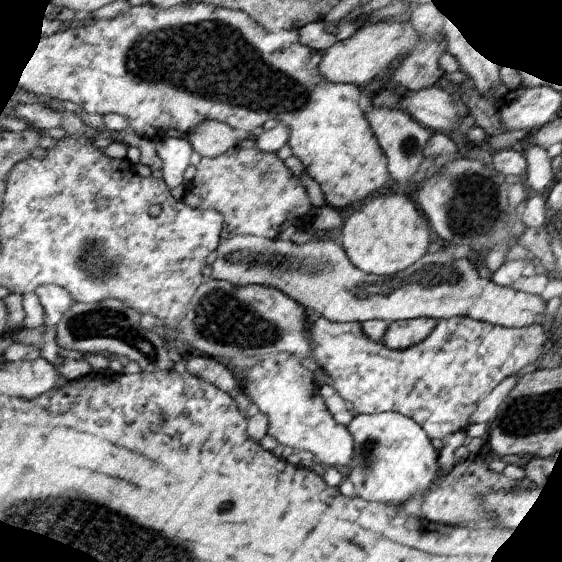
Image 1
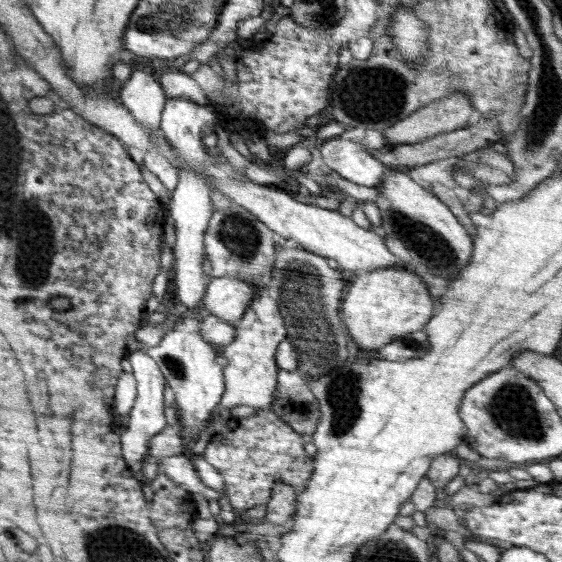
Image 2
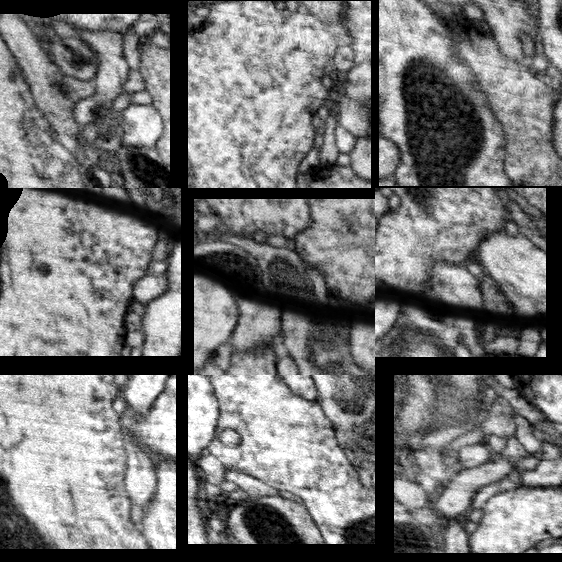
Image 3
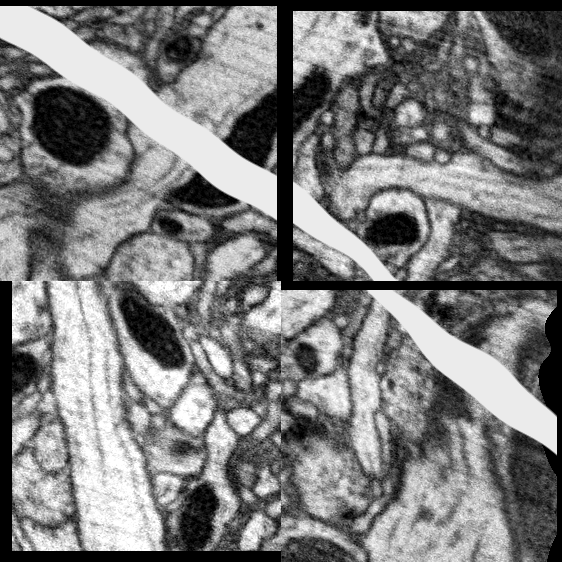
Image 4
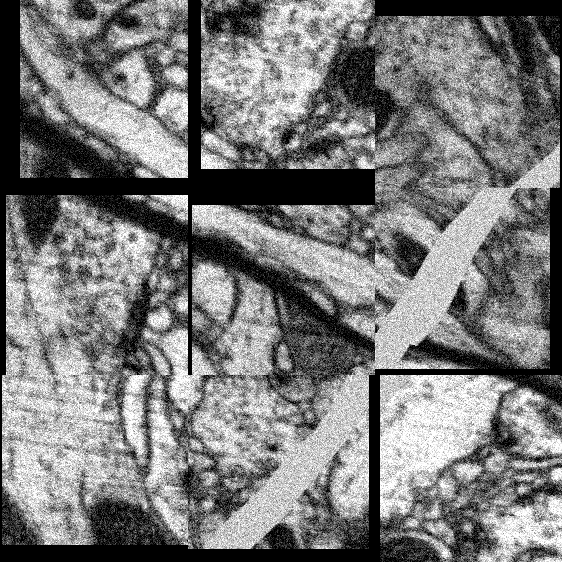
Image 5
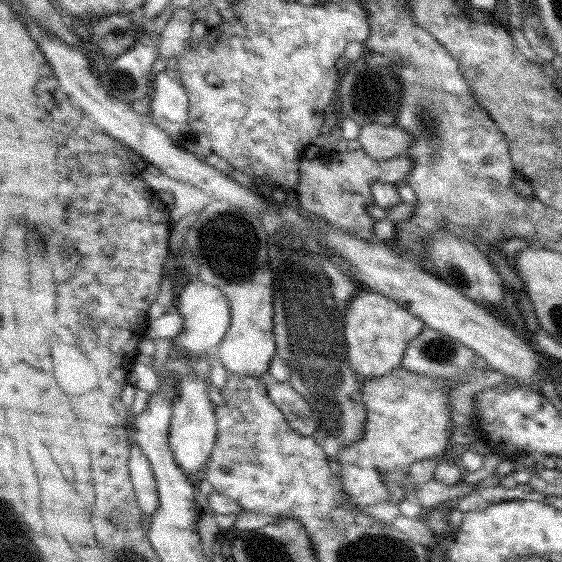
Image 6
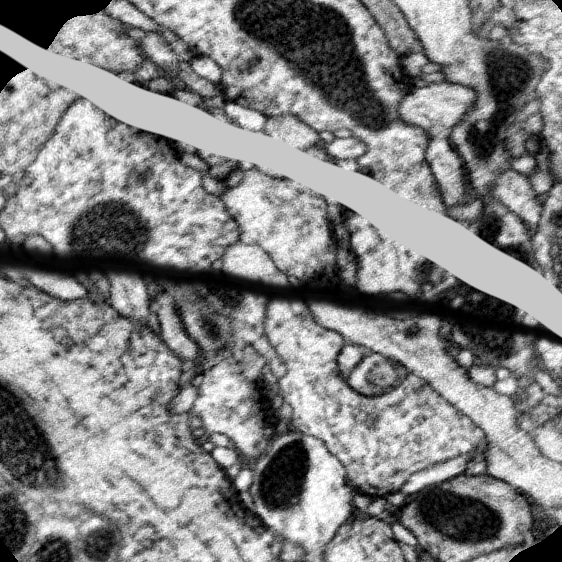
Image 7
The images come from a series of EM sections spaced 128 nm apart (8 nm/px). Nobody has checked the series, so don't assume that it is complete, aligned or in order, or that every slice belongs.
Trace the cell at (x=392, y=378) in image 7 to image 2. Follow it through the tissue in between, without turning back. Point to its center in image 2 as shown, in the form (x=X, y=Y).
(x=296, y=405)

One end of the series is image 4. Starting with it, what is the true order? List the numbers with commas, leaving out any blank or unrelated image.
4, 2, 5, 6, 3, 1, 7

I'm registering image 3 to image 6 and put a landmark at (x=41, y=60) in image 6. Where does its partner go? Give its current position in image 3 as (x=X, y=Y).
(x=20, y=88)

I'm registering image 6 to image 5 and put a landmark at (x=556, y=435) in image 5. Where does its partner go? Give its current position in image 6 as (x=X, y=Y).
(x=525, y=435)

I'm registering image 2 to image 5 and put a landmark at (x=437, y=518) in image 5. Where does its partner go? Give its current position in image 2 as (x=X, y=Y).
(x=416, y=517)

